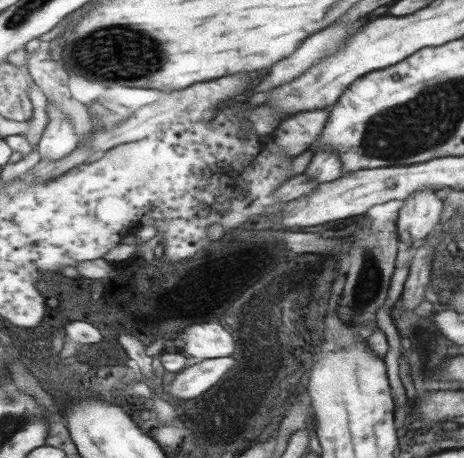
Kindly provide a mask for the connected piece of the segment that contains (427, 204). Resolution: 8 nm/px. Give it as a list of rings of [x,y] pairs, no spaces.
[[[425,188],[403,200],[405,206],[399,210],[396,220],[399,240],[413,245],[434,232],[434,226],[442,223],[443,205],[436,198],[436,190]]]

